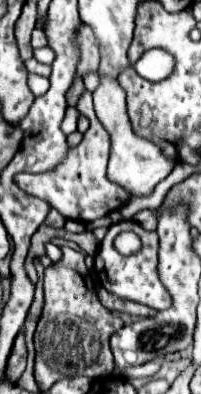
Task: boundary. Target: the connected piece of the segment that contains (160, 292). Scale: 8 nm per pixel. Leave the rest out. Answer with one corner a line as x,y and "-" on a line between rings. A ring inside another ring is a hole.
122,220
118,224
112,224
104,236
104,240
100,242
98,246
98,252
94,256
94,270
102,282
102,286
116,294
118,298
124,298
124,300
134,300
134,302
140,302
140,304
146,304
154,310
166,310
172,306
172,296
170,292
164,288
164,284
160,282
160,276
158,276
158,234
156,232
148,232
144,230
138,222
134,220
-
124,230
132,230
140,236
142,240
142,250
134,256
120,256
112,242
116,238
118,232
124,232

